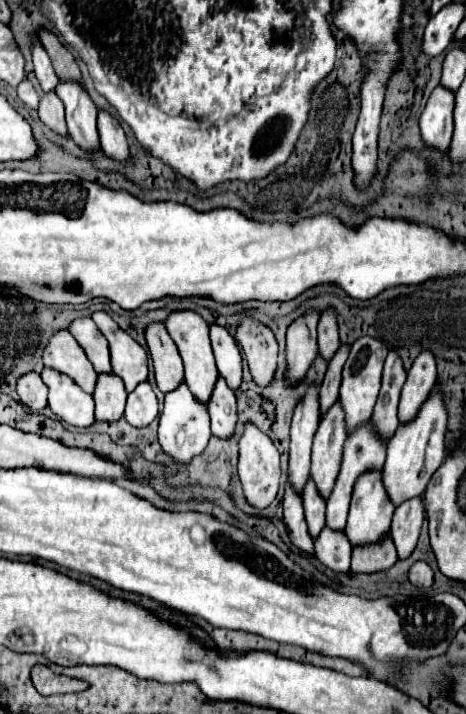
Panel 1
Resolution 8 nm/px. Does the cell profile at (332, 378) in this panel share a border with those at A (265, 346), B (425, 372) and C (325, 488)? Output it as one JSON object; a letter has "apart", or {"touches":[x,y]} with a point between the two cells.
{"A":"apart","B":"apart","C":{"touches":[329,408]}}

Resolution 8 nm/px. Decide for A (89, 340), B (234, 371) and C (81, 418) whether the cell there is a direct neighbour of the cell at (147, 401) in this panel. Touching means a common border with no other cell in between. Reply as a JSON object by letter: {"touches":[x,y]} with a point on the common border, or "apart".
{"A":"apart","B":"apart","C":"apart"}

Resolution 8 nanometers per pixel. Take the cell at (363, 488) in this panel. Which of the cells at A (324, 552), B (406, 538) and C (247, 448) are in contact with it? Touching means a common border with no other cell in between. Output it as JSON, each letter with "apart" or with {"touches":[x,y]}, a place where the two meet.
{"A":{"touches":[348,537]},"B":{"touches":[391,519]},"C":"apart"}

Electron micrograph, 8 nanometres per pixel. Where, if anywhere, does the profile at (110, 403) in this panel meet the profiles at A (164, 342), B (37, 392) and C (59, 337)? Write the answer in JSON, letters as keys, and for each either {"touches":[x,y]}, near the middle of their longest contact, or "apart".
{"A":"apart","B":"apart","C":{"touches":[95,383]}}

